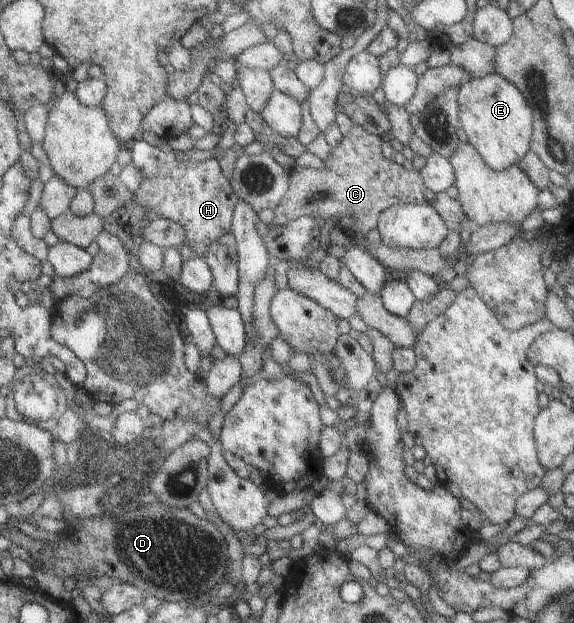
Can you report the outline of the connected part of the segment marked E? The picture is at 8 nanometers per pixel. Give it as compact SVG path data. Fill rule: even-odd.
M497 72L484 77L469 78L461 84L458 90L458 117L460 128L463 128L467 134L469 143L473 145L484 163L494 171L517 165L519 160L530 151L533 111L521 91Z

